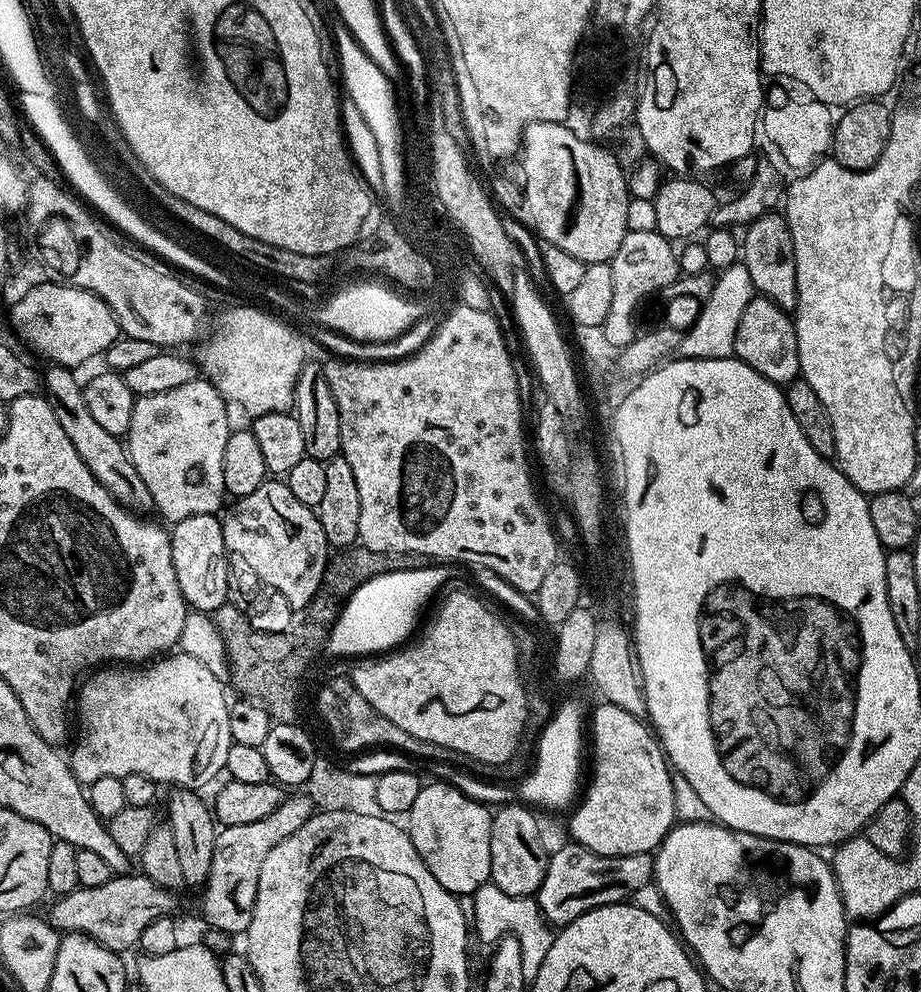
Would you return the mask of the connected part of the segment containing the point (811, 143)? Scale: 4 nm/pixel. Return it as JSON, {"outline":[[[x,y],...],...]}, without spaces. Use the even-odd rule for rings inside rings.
{"outline":[[[773,87],[768,96],[768,105],[764,108],[764,132],[767,138],[778,148],[785,162],[796,172],[804,172],[825,157],[831,147],[834,127],[833,109],[813,98],[799,100],[796,96],[787,96],[783,87]]]}

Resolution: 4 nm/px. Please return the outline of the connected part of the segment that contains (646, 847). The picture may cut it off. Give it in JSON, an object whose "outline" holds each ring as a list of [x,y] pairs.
{"outline":[[[613,704],[598,706],[590,718],[596,762],[586,796],[570,818],[569,837],[608,857],[655,851],[676,822],[673,773],[663,745],[639,717]]]}

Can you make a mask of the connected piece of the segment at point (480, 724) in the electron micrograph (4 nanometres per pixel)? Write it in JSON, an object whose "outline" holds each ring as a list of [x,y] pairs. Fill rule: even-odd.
{"outline":[[[452,592],[441,602],[440,609],[437,610],[436,617],[432,620],[432,625],[424,632],[424,637],[417,644],[411,644],[409,643],[399,650],[389,651],[383,658],[364,658],[353,663],[356,665],[352,668],[350,679],[352,685],[358,690],[358,694],[362,694],[362,698],[366,698],[366,702],[370,702],[370,706],[374,706],[374,710],[378,710],[378,714],[382,714],[382,718],[390,718],[390,722],[394,722],[394,726],[406,730],[406,734],[410,734],[414,738],[422,738],[422,742],[434,742],[438,746],[458,750],[458,754],[478,758],[478,762],[506,763],[515,755],[516,748],[519,747],[523,738],[523,728],[528,714],[528,693],[526,685],[524,686],[523,682],[520,681],[522,667],[515,650],[514,638],[511,637],[510,630],[503,624],[501,617],[497,614],[495,616],[478,597],[471,596],[468,592]]]}

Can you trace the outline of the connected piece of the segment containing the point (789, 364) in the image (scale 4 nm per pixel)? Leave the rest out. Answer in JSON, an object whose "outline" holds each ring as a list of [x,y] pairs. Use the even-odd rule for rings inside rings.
{"outline":[[[759,294],[753,295],[752,301],[744,305],[742,318],[736,320],[734,356],[746,366],[758,370],[758,374],[762,374],[777,386],[791,384],[800,376],[798,338],[793,317],[770,298]]]}

